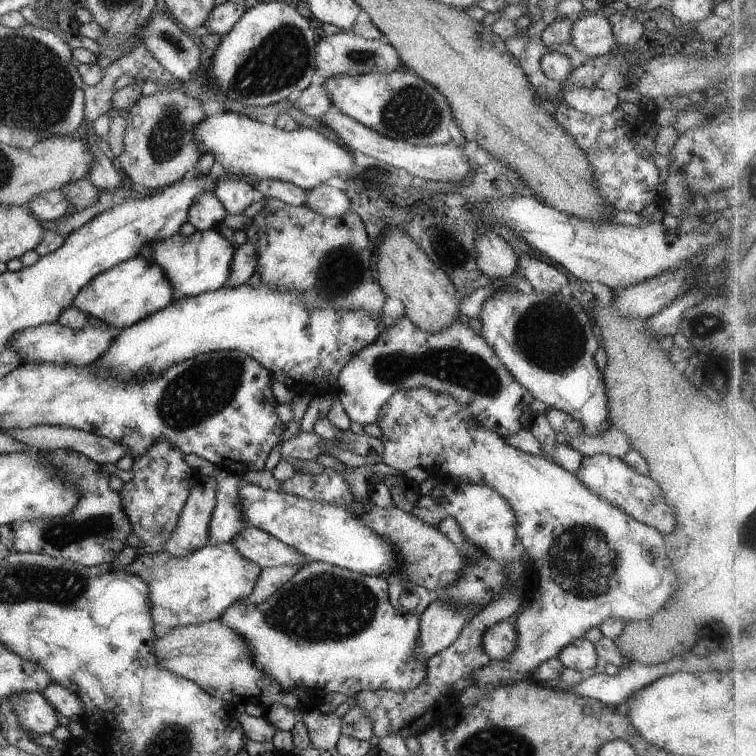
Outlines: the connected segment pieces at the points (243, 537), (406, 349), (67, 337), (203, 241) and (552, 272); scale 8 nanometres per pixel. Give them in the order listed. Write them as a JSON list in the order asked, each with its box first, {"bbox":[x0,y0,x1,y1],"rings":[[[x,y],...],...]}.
[{"bbox":[232,524,308,569],"rings":[[[248,524],[232,538],[236,550],[249,561],[255,562],[261,569],[284,565],[303,567],[308,560],[295,548],[286,546],[267,532]]]},{"bbox":[334,316,532,440],"rings":[[[406,316],[398,319],[396,324],[386,327],[372,344],[365,346],[342,368],[337,376],[334,393],[343,404],[348,418],[364,426],[376,422],[380,407],[397,390],[419,386],[427,386],[437,393],[449,394],[469,410],[480,426],[493,430],[505,440],[523,428],[530,428],[525,418],[530,409],[532,394],[508,372],[482,335],[477,334],[470,325],[463,324],[460,320],[454,321],[442,330],[429,331],[415,325]]]},{"bbox":[8,323,121,367],"rings":[[[44,323],[37,327],[19,330],[9,338],[8,344],[20,357],[22,363],[50,363],[55,365],[71,365],[77,367],[92,366],[93,362],[108,350],[113,338],[121,331],[104,323],[100,328],[88,325],[82,330],[72,330],[61,324]]]},{"bbox":[139,229,235,297],"rings":[[[210,229],[195,230],[189,236],[178,232],[164,240],[160,239],[144,246],[139,256],[158,265],[165,272],[176,296],[195,297],[225,286],[235,250],[235,246],[228,242],[217,229]]]},{"bbox":[517,254,568,293],"rings":[[[530,254],[518,256],[517,268],[519,276],[527,278],[534,290],[560,293],[568,286],[564,273]]]}]

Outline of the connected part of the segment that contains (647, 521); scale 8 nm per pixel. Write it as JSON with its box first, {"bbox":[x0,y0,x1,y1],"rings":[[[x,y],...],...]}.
{"bbox":[572,454,676,536],"rings":[[[595,454],[581,456],[578,468],[572,473],[584,483],[598,498],[603,498],[611,505],[617,506],[628,516],[635,518],[638,522],[655,528],[666,536],[676,526],[675,514],[671,506],[666,502],[664,491],[647,474],[641,475],[638,471],[630,468],[622,459],[607,454]]]}

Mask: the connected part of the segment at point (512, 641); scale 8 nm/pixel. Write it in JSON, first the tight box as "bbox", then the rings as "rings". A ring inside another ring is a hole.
{"bbox":[481,621,517,660],"rings":[[[500,621],[484,631],[481,641],[491,660],[505,659],[516,648],[517,632],[507,621]]]}

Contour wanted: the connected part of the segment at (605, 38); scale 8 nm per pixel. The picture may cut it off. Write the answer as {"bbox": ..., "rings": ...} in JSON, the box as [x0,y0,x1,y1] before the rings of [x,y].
{"bbox":[569,13,617,57],"rings":[[[602,13],[574,18],[574,22],[569,43],[581,53],[589,57],[599,57],[617,47],[613,28]]]}

